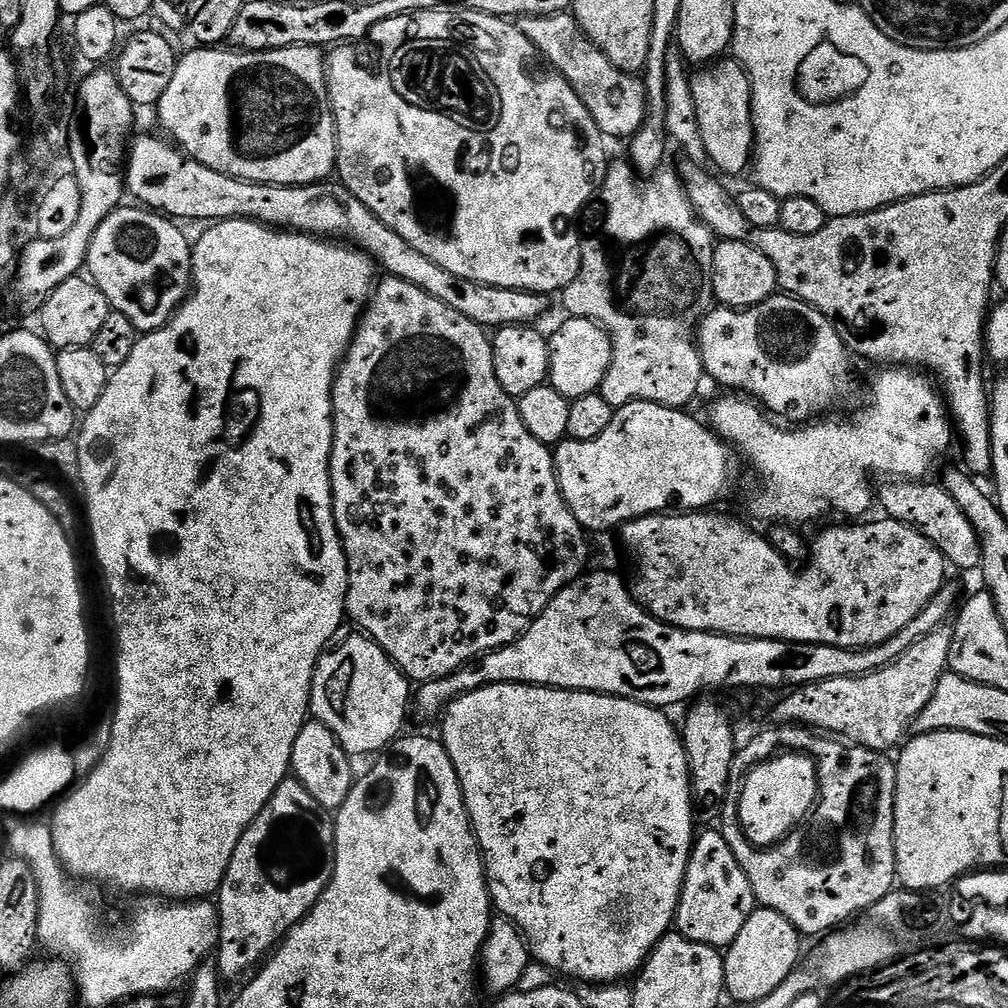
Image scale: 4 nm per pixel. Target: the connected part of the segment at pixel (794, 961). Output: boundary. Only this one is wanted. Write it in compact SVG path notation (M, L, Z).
M755 907L746 926L738 930L738 938L728 945L724 957L724 991L738 1003L750 1006L778 990L790 973L796 971L800 960L802 934L778 910Z

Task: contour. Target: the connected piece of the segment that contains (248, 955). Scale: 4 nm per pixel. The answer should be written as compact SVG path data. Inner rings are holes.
M289 776L282 781L278 789L271 795L270 802L259 812L258 818L255 819L255 822L247 828L246 832L242 834L242 838L239 839L238 847L231 856L230 866L227 867L226 877L223 878L222 886L216 893L216 905L219 914L219 938L214 957L216 956L218 960L216 970L219 972L221 979L228 981L240 977L260 958L262 960L288 934L294 925L298 924L304 916L308 915L309 910L316 904L332 877L333 862L335 860L335 841L336 827L333 815L327 809L319 806L318 802L311 797L310 792L302 786L300 780L294 776Z

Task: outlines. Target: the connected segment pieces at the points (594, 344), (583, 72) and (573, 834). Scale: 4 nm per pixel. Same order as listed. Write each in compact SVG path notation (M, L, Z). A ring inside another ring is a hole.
M568 318L565 321L556 333L551 333L548 342L550 350L548 380L550 387L558 390L558 394L573 401L597 391L606 378L612 361L612 339L608 337L607 330L589 320Z
M567 11L556 12L553 16L525 16L519 21L518 27L526 34L526 38L530 38L537 53L564 76L566 82L570 82L570 86L578 94L586 110L590 110L594 122L605 137L631 138L639 130L644 122L644 114L648 110L648 93L644 90L643 79L639 75L618 70L618 66L614 66L614 62L610 62L610 58L606 58L606 54L602 54L602 50L598 50L598 46L594 46L594 42L590 42L584 35L575 16Z
M491 684L459 696L442 713L442 743L460 779L468 819L472 821L472 831L476 833L476 842L484 857L488 895L495 911L520 929L531 959L537 964L545 964L549 973L561 972L584 984L627 981L639 973L649 952L673 927L688 859L692 856L694 809L684 741L668 715L667 711L621 696L574 692L571 688L542 688L538 684Z

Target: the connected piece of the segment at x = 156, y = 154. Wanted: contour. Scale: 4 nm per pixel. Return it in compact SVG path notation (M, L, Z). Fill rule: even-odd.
M138 136L131 141L130 151L126 156L126 188L130 196L136 199L133 201L151 211L180 222L257 220L258 223L277 230L299 230L309 234L323 234L328 238L347 238L367 252L387 275L402 278L402 282L410 282L410 286L418 286L418 290L426 290L430 298L446 302L450 310L466 314L466 318L485 330L509 328L511 324L535 325L536 319L548 308L547 295L523 292L517 288L486 286L458 278L458 274L450 274L450 270L442 270L442 266L430 262L426 254L414 250L414 246L410 246L410 242L406 242L402 234L390 230L386 222L379 220L361 200L354 198L351 190L339 182L333 183L334 185L332 182L321 182L303 186L255 184L227 176L218 170L210 170L210 166L177 150L167 139L164 141L156 136Z

